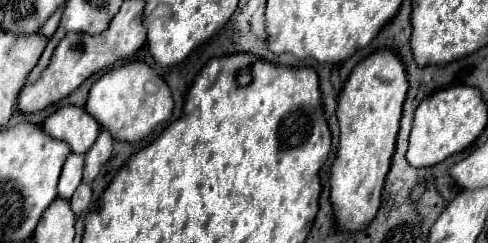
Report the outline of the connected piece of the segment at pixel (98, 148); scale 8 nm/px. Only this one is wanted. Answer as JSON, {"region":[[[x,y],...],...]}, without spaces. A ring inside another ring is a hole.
{"region":[[[101,130],[99,138],[95,140],[95,144],[87,150],[85,154],[85,172],[83,172],[83,182],[91,184],[95,180],[95,176],[99,174],[101,166],[111,158],[113,152],[113,138],[109,134],[109,130]]]}

